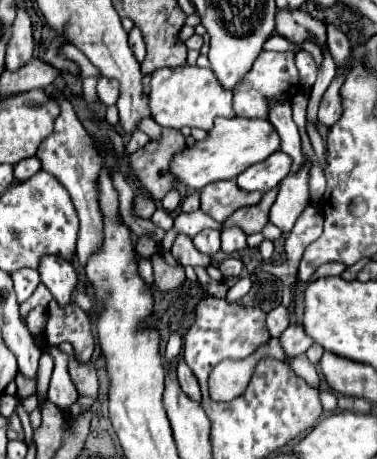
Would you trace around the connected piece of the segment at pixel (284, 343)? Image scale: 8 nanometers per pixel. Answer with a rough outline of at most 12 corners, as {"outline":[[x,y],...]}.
{"outline":[[291,324],[279,336],[287,366],[303,354],[313,340],[303,328]]}

